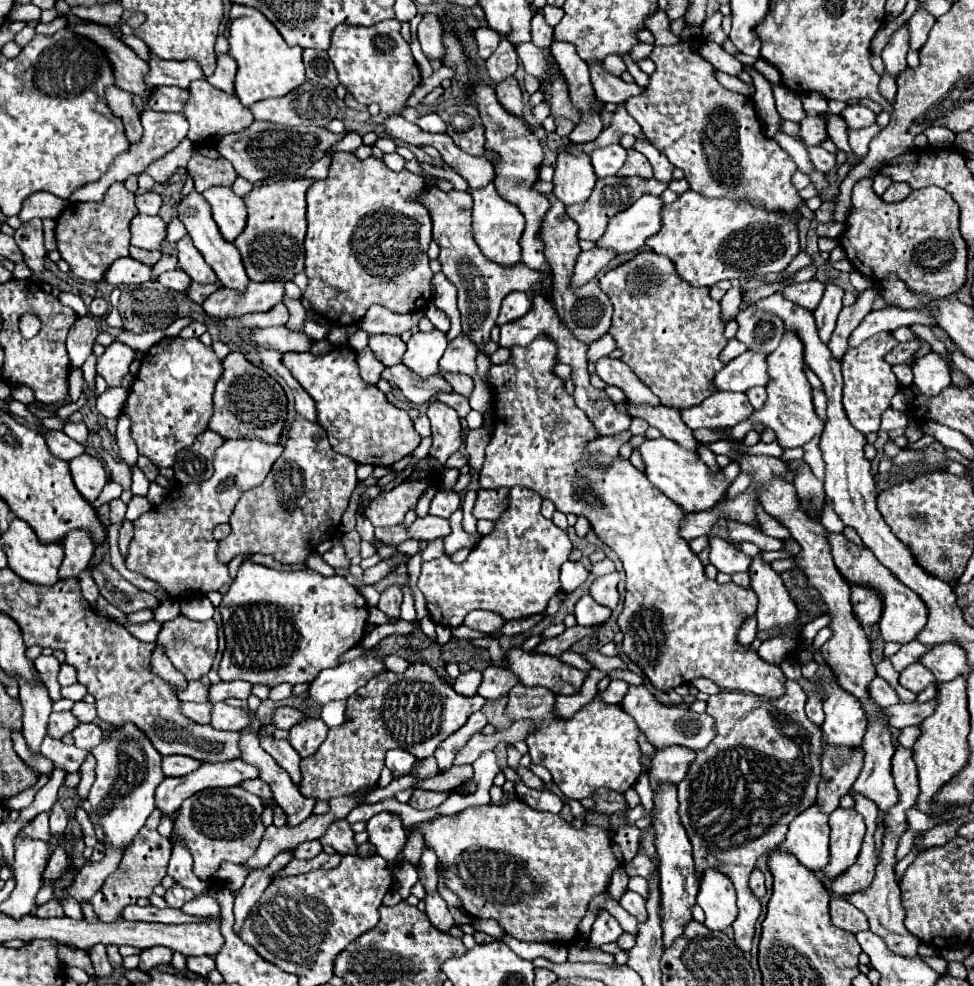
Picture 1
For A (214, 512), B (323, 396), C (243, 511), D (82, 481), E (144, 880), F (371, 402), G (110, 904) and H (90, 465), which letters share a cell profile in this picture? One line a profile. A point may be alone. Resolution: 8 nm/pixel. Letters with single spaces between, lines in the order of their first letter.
A
B F
C
D H
E G

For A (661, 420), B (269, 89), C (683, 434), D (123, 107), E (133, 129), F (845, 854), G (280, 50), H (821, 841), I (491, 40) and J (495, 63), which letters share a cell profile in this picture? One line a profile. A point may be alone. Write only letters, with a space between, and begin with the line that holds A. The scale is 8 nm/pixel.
A C
B G
D E
F
H
I
J

